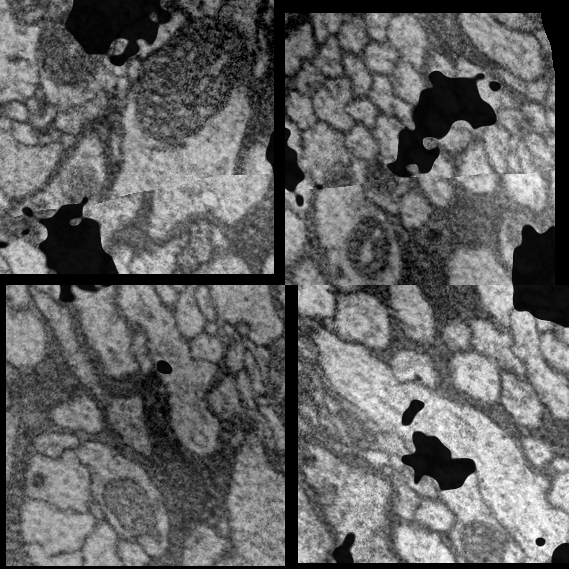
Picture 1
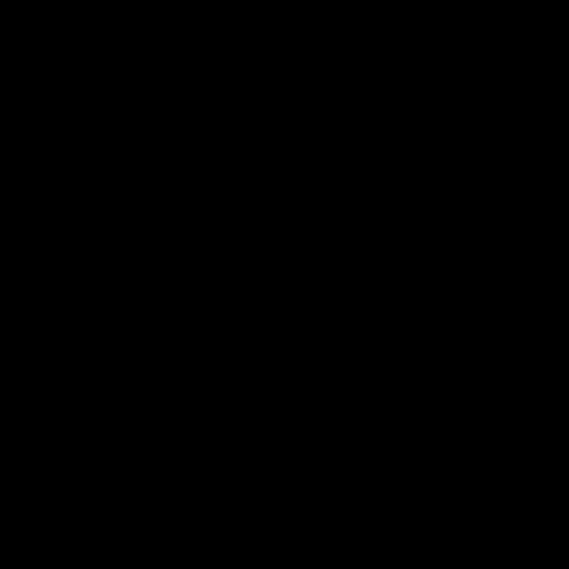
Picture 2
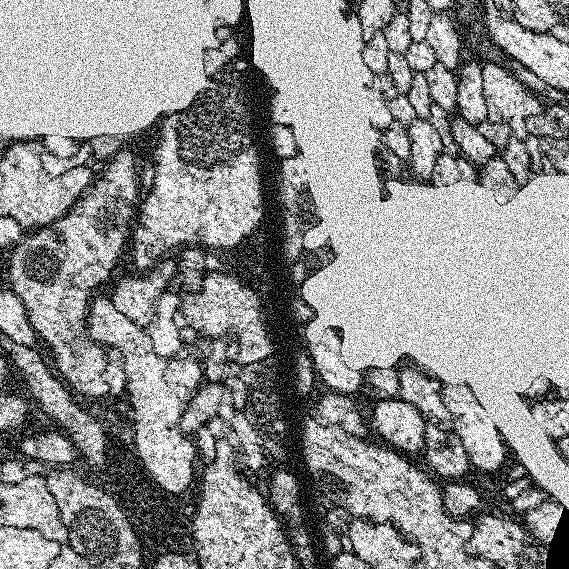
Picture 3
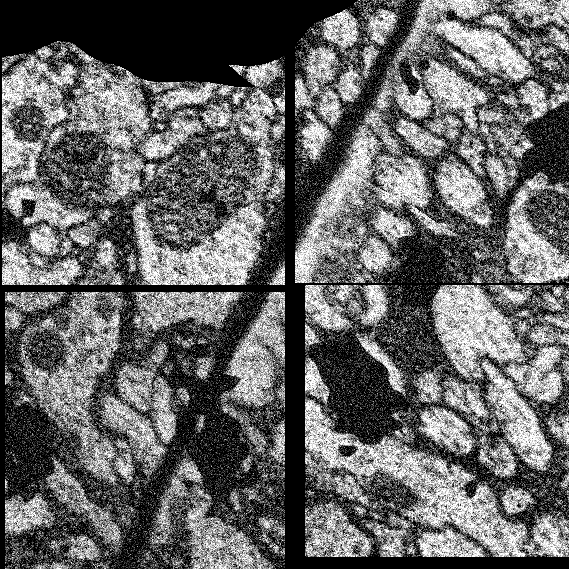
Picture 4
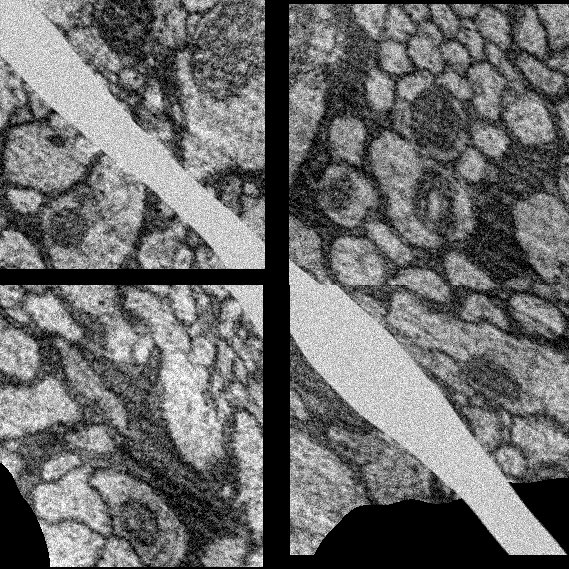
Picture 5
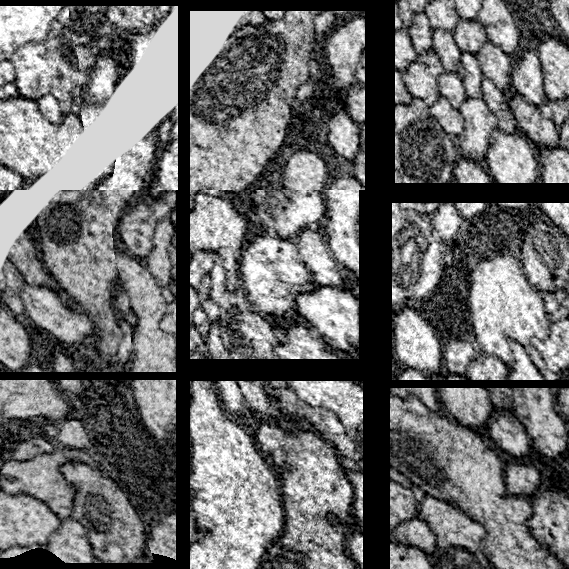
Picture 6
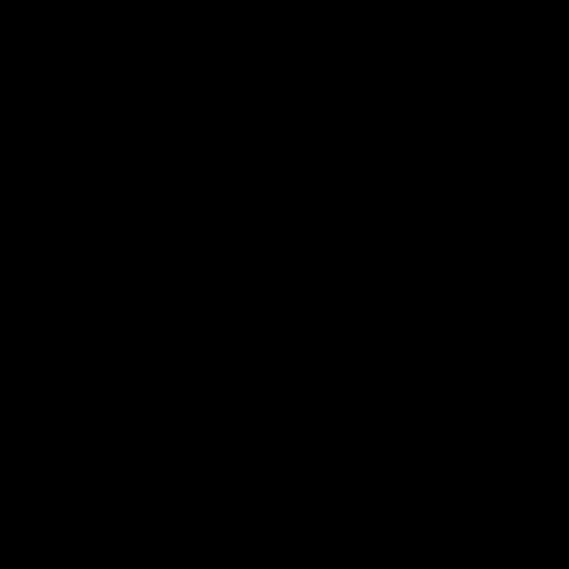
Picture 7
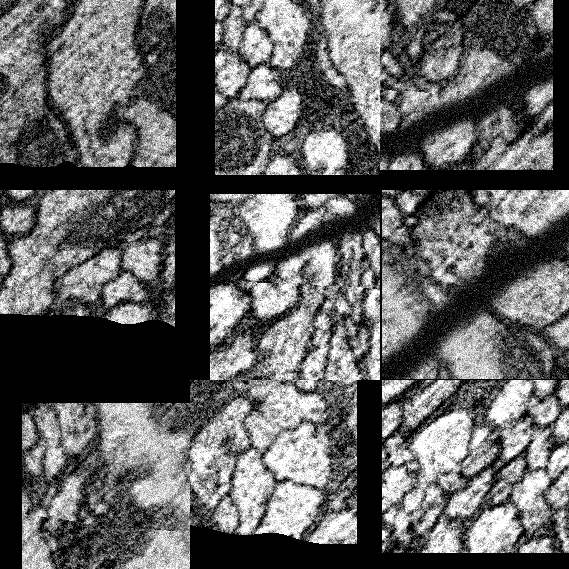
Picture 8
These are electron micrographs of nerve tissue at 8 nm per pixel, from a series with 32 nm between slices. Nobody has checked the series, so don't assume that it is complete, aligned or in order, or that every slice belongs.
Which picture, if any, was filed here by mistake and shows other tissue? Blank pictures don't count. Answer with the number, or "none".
none

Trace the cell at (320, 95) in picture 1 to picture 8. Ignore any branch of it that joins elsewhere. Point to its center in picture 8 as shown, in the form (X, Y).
(230, 72)

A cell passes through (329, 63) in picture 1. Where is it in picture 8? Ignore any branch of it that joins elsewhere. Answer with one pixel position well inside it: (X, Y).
(233, 25)

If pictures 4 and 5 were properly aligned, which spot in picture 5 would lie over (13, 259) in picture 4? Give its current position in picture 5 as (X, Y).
(33, 142)

